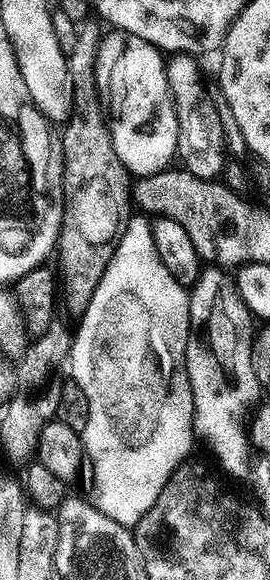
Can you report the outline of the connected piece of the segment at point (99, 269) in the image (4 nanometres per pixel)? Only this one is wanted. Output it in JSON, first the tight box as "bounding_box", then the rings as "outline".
{"bounding_box":[58,21,133,316],"outline":[[[95,21],[83,23],[77,31],[74,48],[68,52],[68,76],[72,85],[72,117],[63,127],[64,150],[62,146],[62,181],[64,183],[64,215],[60,225],[58,258],[60,254],[60,282],[64,285],[64,306],[73,316],[86,312],[90,304],[90,296],[94,296],[94,288],[98,288],[98,280],[106,272],[106,264],[110,264],[114,243],[130,217],[128,205],[133,205],[133,183],[130,181],[128,169],[118,160],[118,152],[114,152],[112,137],[108,131],[106,111],[100,101],[96,80],[97,48],[102,37],[102,29]]]}

